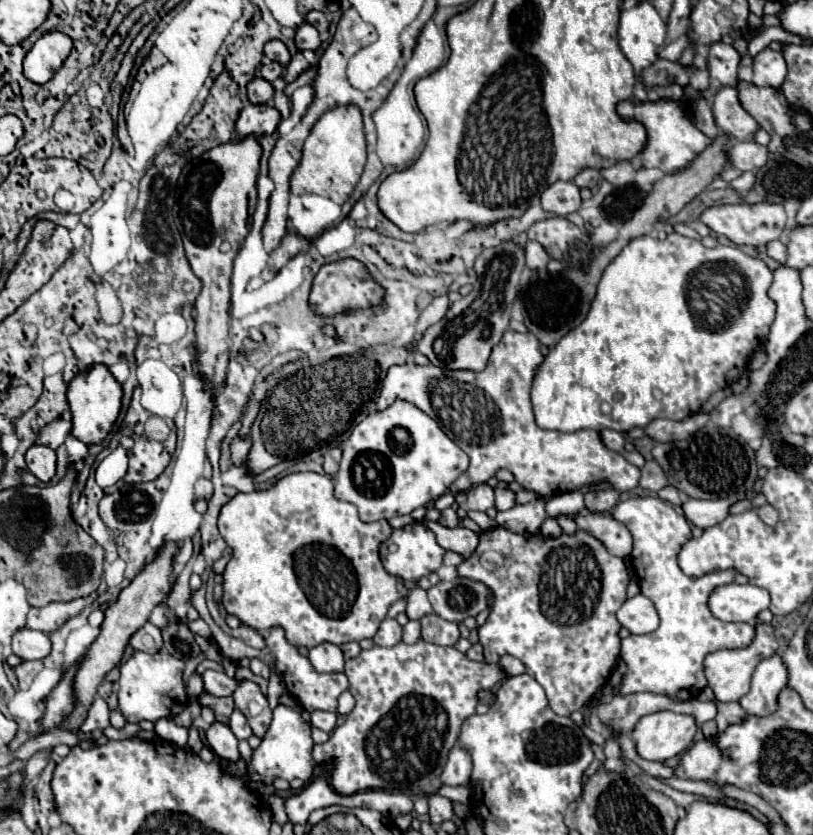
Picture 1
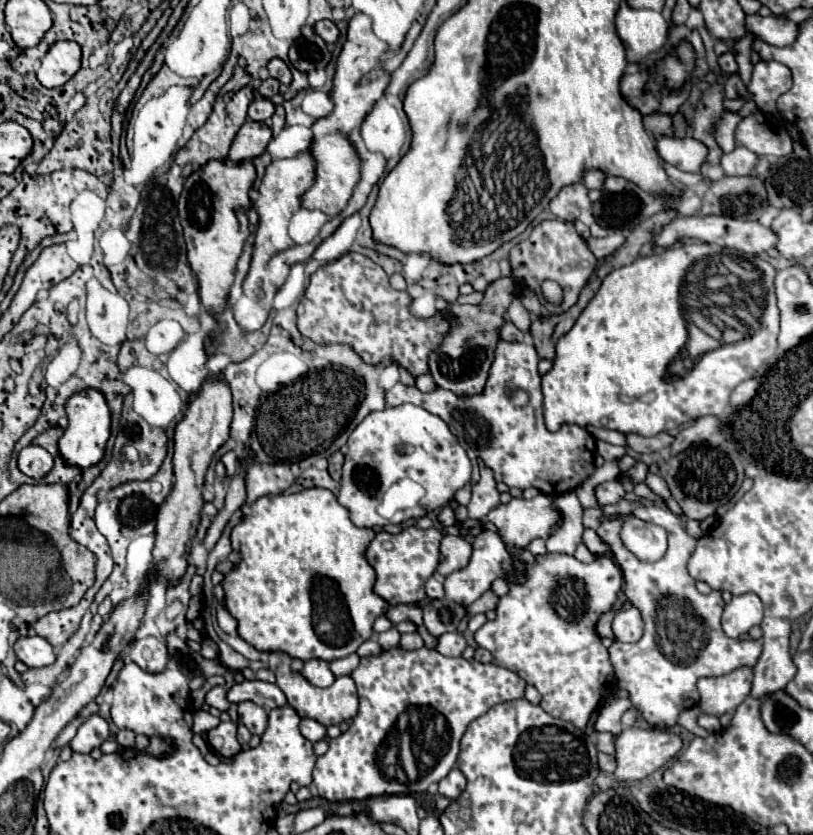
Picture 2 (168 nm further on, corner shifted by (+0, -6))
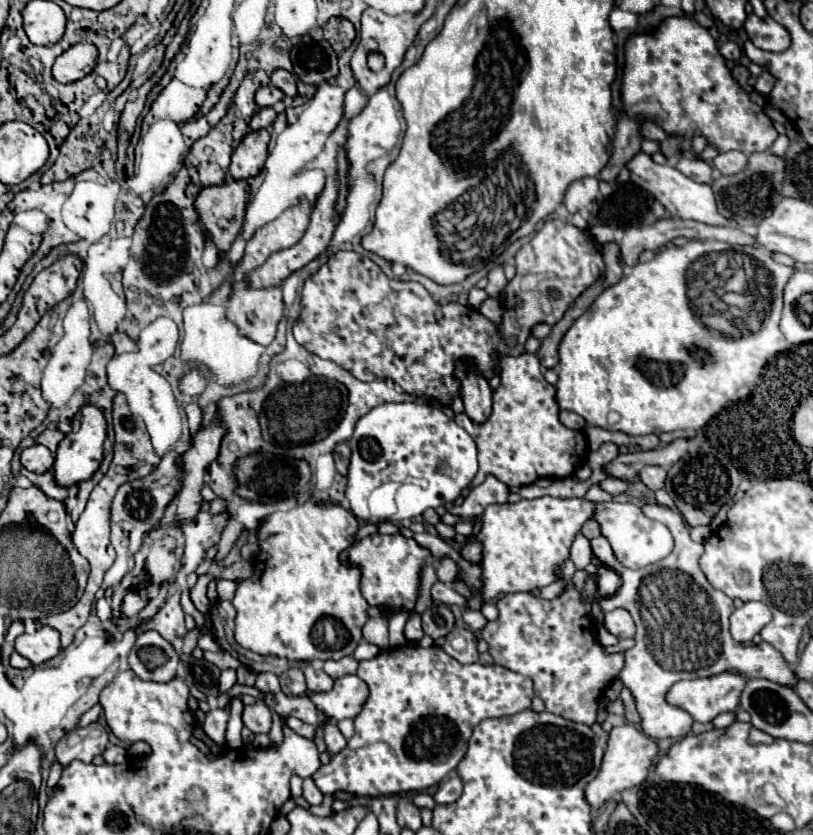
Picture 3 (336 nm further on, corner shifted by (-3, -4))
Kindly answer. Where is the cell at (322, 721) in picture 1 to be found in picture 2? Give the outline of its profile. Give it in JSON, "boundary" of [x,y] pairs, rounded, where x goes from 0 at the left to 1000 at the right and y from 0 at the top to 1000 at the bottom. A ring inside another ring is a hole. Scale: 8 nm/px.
{"boundary":[[[371,861],[369,863],[369,875],[384,890],[389,890],[389,887],[394,887],[394,885],[401,883],[401,871],[396,866],[386,863],[386,861]]]}

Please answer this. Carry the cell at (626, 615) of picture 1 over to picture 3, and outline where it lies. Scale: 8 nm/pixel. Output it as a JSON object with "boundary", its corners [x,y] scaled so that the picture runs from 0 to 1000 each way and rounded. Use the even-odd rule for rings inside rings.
{"boundary":[[[754,729],[754,732],[744,734],[742,749],[759,765],[769,765],[769,763],[779,763],[781,760],[779,741],[774,741],[774,734],[769,729]]]}

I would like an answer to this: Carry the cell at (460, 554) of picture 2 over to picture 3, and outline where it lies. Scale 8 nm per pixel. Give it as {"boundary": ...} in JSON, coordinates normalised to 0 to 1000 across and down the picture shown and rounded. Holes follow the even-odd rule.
{"boundary":[[[550,667],[542,669],[542,674],[538,677],[538,691],[540,691],[542,698],[555,701],[560,696],[560,691],[562,691],[562,677]]]}

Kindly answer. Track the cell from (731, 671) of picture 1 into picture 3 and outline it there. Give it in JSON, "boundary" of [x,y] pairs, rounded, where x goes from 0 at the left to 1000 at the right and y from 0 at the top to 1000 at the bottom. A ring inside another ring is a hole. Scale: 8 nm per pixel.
{"boundary":[[[884,806],[867,813],[835,816],[820,828],[818,837],[823,844],[845,851],[855,863],[872,866],[884,854],[902,851],[907,847],[911,823],[916,823],[916,813],[911,808]]]}

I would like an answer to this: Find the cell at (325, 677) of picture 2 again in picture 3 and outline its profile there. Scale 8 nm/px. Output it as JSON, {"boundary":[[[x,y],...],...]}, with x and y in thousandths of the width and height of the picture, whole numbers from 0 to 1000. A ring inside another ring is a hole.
{"boundary":[[[383,794],[375,796],[373,806],[378,813],[380,830],[397,830],[397,828],[405,828],[410,823],[410,813],[405,813],[405,808],[400,808],[397,801],[387,801]]]}

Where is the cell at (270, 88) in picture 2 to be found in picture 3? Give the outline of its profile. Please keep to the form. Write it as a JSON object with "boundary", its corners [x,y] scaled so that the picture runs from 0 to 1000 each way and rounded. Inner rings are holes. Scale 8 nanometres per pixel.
{"boundary":[[[333,102],[319,104],[316,111],[314,111],[314,123],[316,123],[319,128],[333,128],[336,123],[341,123],[341,121],[346,121],[346,119],[348,119],[348,111],[341,109],[341,107],[333,104]]]}

